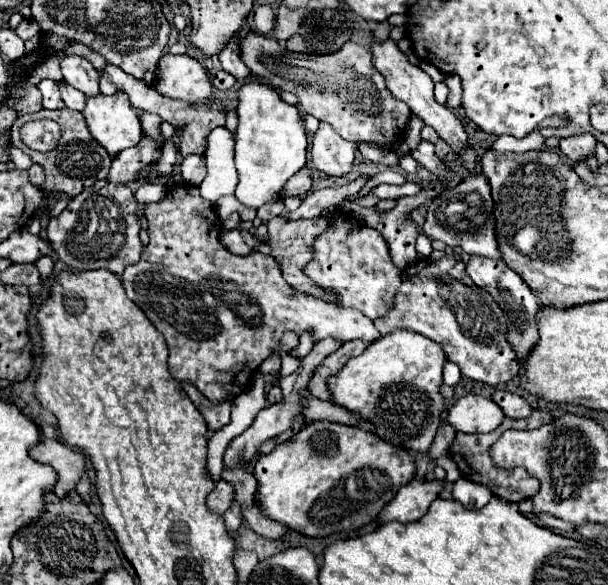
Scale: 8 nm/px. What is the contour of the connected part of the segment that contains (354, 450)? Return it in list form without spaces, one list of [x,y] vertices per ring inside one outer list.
[[[312,422],[304,426],[296,436],[292,436],[292,440],[278,444],[270,454],[262,454],[254,464],[262,512],[304,536],[326,536],[342,530],[358,530],[370,524],[396,496],[398,488],[412,482],[414,474],[416,462],[406,448],[396,448],[364,428],[332,422]]]

